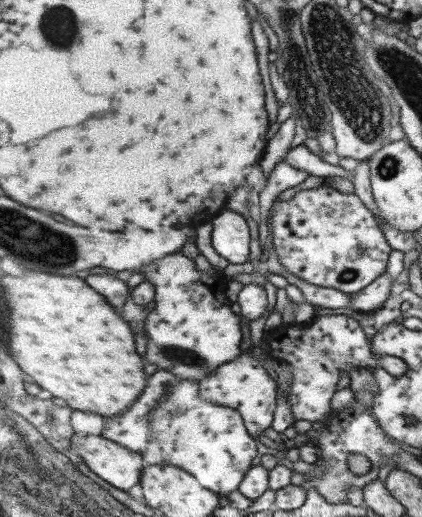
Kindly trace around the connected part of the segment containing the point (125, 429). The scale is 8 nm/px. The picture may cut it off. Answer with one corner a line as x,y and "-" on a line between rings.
157,371
149,377
145,393
119,417
103,418
102,437
119,443
142,456
145,465
173,465
193,475
205,489
218,495
227,495
238,489
247,471
253,465
253,459
259,455
256,441
245,427
242,415
230,407
199,398
197,380
177,379
173,372

